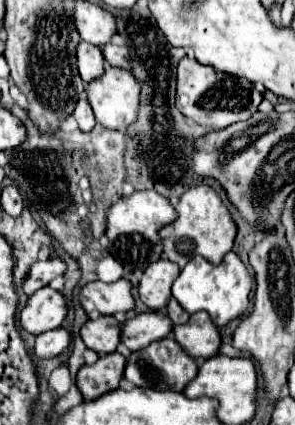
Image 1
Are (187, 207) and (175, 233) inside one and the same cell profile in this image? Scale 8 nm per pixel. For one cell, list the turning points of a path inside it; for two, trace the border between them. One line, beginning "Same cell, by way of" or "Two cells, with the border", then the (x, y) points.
Same cell, by way of (185, 221)

